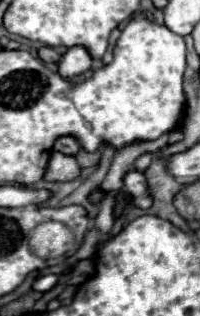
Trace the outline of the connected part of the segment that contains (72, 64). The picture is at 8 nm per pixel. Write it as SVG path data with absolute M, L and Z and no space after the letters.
M71 47L59 61L59 75L63 75L63 79L77 77L89 69L91 69L91 57L83 47Z

